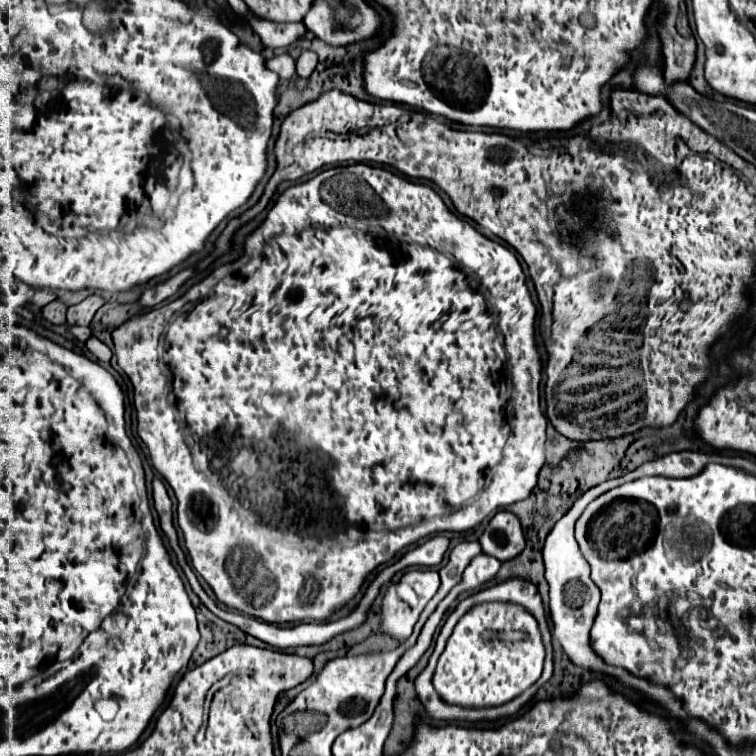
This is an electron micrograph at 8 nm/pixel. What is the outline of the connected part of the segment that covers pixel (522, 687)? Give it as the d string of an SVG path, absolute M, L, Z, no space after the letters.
M484 603L470 609L454 627L438 659L432 685L448 705L484 709L504 705L534 685L542 673L544 645L536 619L518 605Z

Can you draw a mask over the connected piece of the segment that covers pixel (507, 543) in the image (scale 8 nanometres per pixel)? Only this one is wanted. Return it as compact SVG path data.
M498 511L482 533L480 545L486 555L496 557L498 561L514 559L524 549L524 535L518 517L510 511Z

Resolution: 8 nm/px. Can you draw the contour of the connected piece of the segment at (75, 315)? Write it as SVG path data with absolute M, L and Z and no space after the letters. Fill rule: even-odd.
M90 295L82 303L68 307L68 325L90 325L94 313L100 307L102 307L102 299L98 295Z

